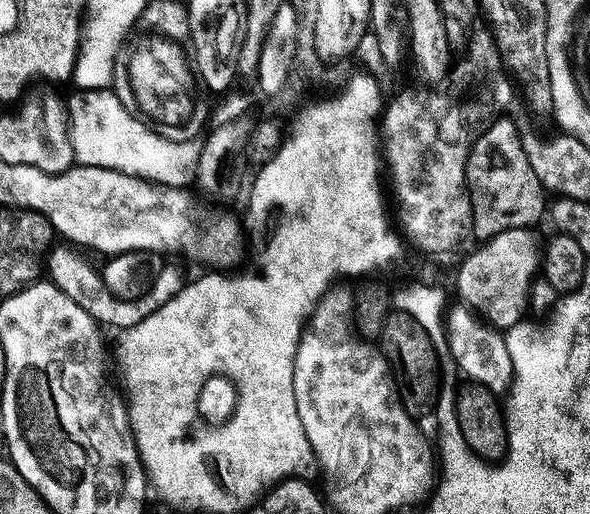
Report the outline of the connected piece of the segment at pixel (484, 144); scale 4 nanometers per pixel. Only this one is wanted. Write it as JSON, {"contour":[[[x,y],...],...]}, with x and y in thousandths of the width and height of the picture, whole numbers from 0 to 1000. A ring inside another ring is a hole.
{"contour":[[[842,228],[834,245],[822,251],[800,278],[788,319],[792,366],[800,391],[800,455],[825,467],[864,444],[907,442],[915,422],[924,422],[925,372],[905,342],[898,311],[892,311],[892,288],[885,288],[885,255],[861,230]]]}

